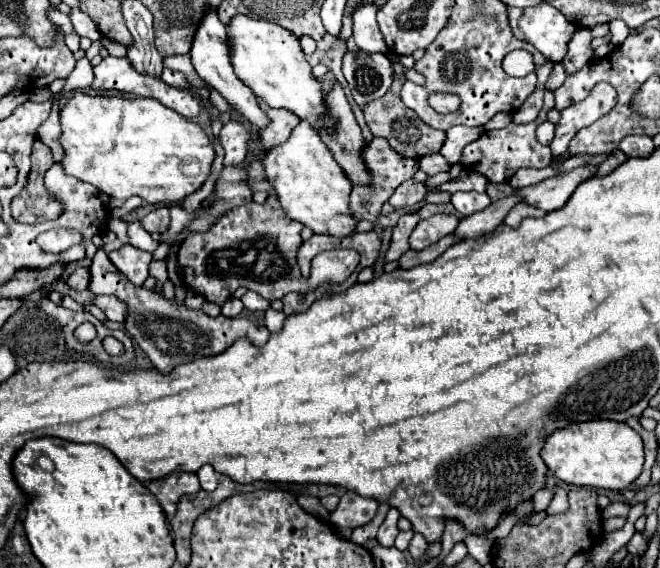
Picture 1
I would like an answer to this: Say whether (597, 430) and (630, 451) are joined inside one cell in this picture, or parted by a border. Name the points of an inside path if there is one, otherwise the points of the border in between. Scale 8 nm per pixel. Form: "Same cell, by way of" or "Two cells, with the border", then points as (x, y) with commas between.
Same cell, by way of (610, 450)

